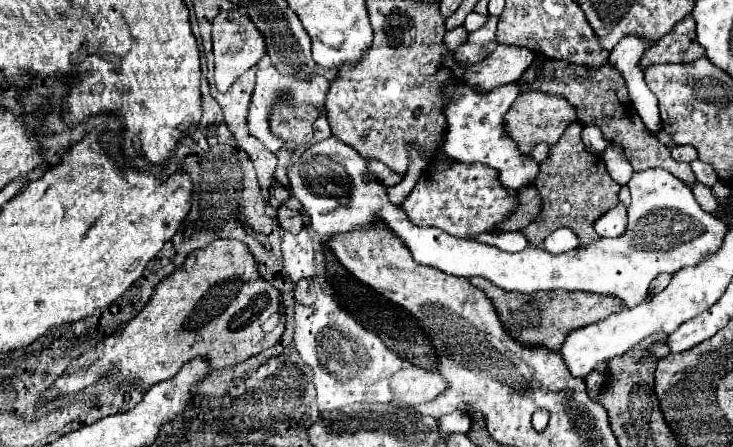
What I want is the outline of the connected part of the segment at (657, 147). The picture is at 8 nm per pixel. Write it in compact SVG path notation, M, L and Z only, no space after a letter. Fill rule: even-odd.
M552 61L552 65L548 65L548 69L544 69L544 73L540 73L540 77L536 77L536 81L532 85L526 85L522 91L528 91L528 89L564 95L568 99L568 103L572 103L576 107L580 123L584 123L584 125L594 123L602 129L608 143L612 143L612 145L620 143L626 159L630 155L630 163L632 163L634 171L659 167L670 171L674 177L682 179L686 185L696 183L696 177L694 177L690 165L682 161L674 161L670 151L646 129L640 115L636 115L636 111L626 113L626 101L630 101L626 85L620 79L620 73L616 73L616 69L612 69L608 63L600 69L588 69L584 65ZM612 103L618 103L624 107L614 107Z

